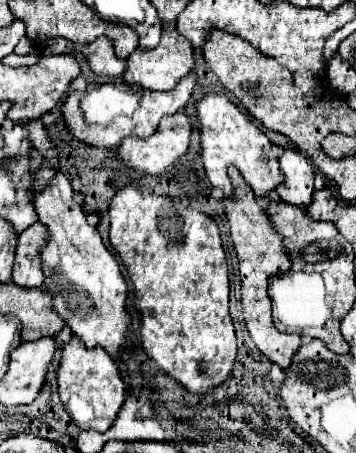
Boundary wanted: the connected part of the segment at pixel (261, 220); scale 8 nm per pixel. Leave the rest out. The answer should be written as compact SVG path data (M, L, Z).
M238 170L230 172L230 180L232 180L234 192L232 192L230 198L222 200L222 208L224 208L224 214L230 222L230 236L232 236L234 248L238 252L238 262L240 262L244 320L246 320L248 332L250 332L254 344L258 346L258 350L264 356L268 356L274 364L278 364L280 368L288 368L294 350L298 350L298 346L300 346L300 334L282 334L274 328L272 314L270 314L270 298L266 294L266 286L268 286L270 276L280 274L280 272L288 272L292 262L290 262L288 254L284 252L282 240L272 230L272 226L266 218L266 212L262 210L260 200L256 200L254 192L250 190L250 186L246 186L246 182L238 174Z

